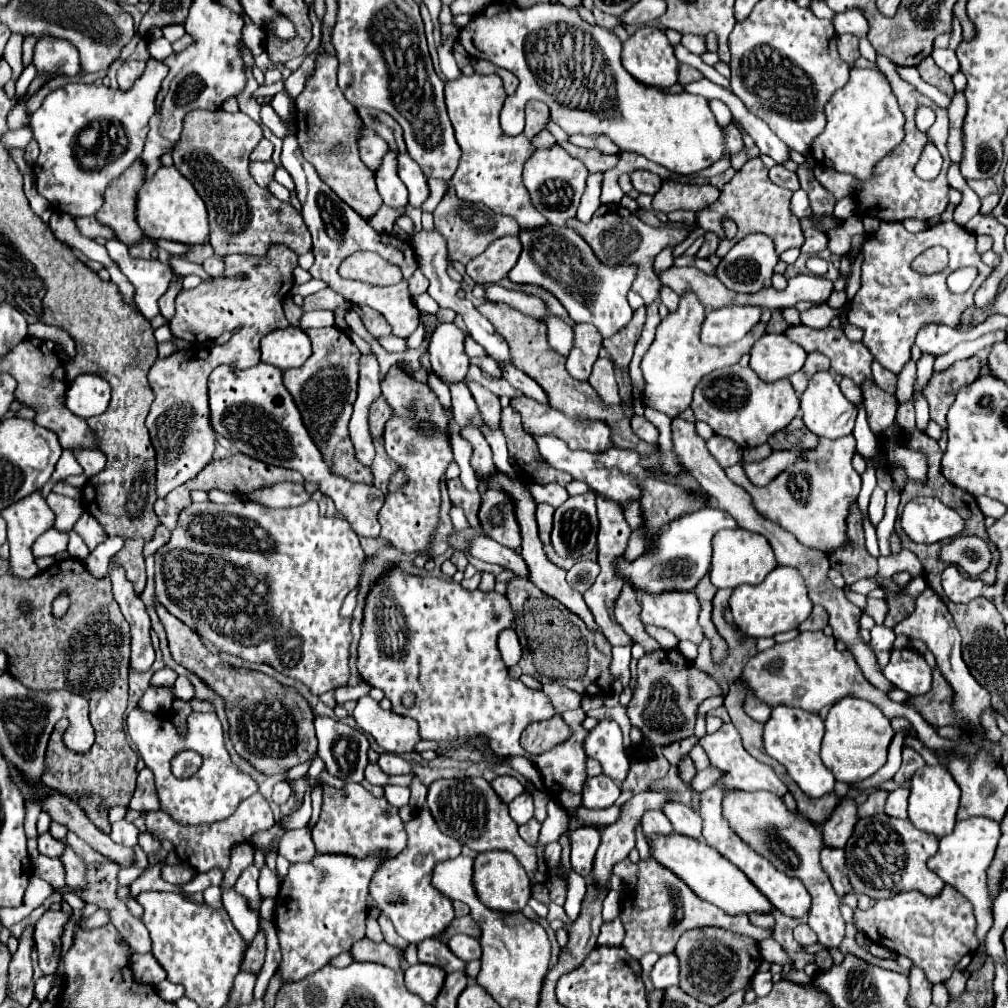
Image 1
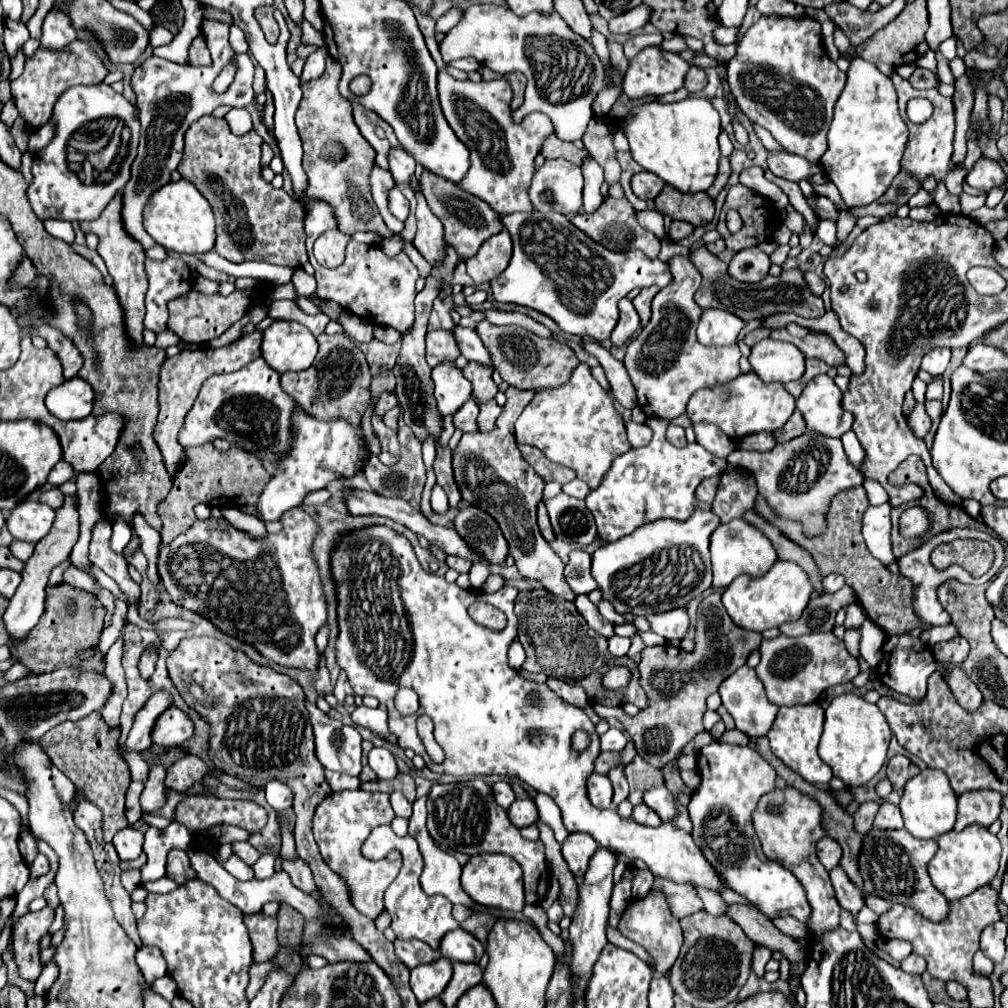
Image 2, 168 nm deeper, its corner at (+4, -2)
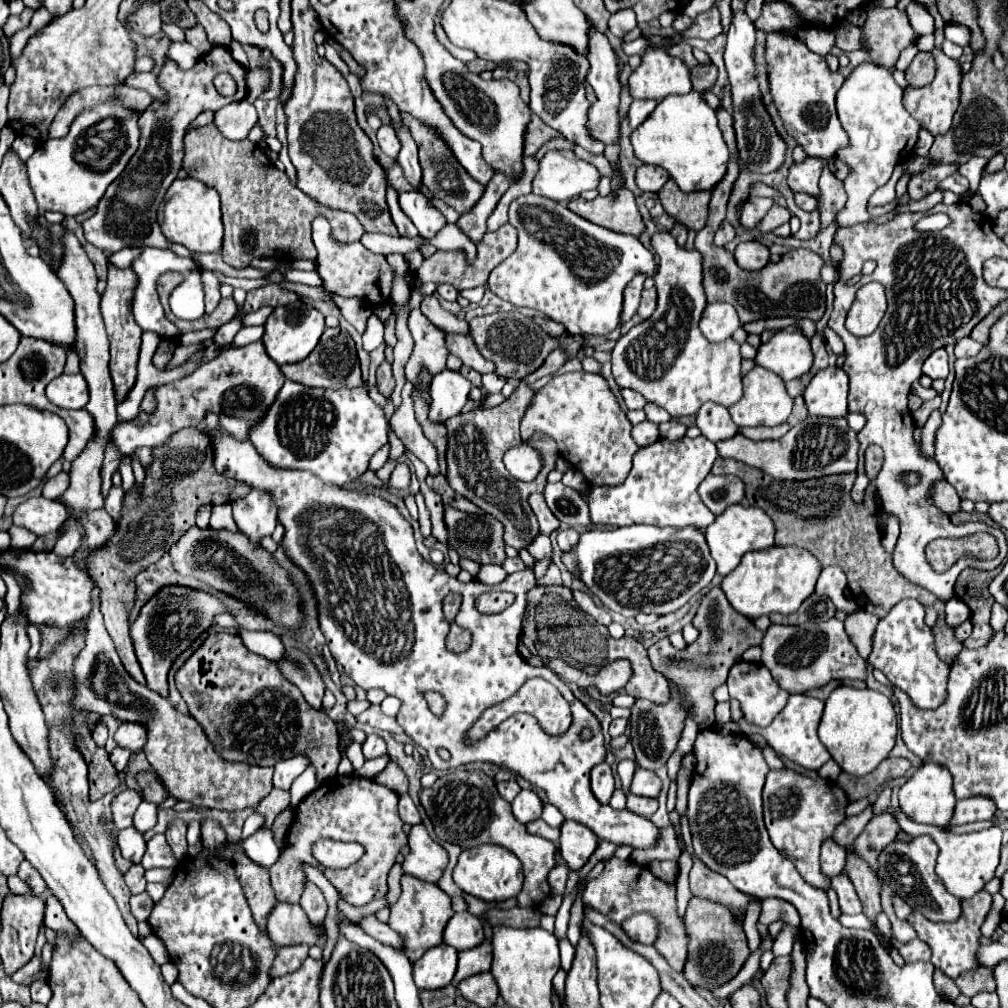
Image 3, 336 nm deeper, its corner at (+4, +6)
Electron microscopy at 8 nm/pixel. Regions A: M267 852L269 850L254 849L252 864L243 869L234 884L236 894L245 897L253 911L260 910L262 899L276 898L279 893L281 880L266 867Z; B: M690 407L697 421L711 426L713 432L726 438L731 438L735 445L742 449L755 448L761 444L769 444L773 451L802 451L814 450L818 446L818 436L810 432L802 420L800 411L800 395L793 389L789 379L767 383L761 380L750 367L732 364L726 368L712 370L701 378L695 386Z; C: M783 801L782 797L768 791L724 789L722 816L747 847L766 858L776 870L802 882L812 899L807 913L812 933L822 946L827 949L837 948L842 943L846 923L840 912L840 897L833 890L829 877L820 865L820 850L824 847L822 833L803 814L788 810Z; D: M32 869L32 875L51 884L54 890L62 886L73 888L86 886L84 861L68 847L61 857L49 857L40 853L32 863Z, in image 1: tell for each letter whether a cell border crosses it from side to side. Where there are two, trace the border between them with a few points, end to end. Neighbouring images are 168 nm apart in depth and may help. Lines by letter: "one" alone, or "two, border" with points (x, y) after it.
A: two, border (265, 867), (260, 870), (257, 878), (257, 889), (262, 898)
B: two, border (799, 414), (784, 427), (776, 431), (767, 442)
C: one
D: two, border (61, 857), (65, 873), (64, 883), (66, 885)

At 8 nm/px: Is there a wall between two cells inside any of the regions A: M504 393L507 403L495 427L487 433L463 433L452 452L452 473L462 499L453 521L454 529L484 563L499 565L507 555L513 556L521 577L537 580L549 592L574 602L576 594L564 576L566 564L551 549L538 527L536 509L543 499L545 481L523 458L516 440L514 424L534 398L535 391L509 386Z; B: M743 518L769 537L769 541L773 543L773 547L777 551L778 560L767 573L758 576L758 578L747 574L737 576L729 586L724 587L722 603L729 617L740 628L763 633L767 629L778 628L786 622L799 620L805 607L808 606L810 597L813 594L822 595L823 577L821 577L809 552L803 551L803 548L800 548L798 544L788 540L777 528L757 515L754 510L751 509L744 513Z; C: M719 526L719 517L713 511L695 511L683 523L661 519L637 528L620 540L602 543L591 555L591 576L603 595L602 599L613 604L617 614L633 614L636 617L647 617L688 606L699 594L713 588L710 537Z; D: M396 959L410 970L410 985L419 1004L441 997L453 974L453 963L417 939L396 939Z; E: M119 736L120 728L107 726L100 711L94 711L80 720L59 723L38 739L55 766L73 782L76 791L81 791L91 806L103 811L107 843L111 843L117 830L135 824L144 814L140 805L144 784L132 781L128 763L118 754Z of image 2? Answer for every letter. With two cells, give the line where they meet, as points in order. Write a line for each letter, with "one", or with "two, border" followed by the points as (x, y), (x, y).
A: two, border (462, 504), (465, 503), (478, 507), (495, 521), (506, 542), (508, 554)
B: two, border (778, 559), (794, 561), (807, 574), (815, 593)
C: one
D: two, border (440, 956), (426, 963), (419, 964), (410, 970)
E: two, border (132, 781), (125, 792), (123, 810), (126, 822), (129, 825)

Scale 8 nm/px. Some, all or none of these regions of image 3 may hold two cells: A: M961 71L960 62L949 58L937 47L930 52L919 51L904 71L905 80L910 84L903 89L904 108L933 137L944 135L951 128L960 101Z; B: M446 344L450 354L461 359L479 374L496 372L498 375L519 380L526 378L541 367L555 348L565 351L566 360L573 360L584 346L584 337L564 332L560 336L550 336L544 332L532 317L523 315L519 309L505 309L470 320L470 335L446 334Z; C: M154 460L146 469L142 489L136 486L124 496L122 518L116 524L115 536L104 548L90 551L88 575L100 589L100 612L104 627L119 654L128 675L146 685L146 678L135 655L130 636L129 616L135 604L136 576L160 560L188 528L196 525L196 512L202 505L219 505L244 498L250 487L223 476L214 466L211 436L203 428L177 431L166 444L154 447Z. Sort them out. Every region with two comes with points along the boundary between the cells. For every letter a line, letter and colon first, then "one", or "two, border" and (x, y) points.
A: two, border (930, 52), (935, 65), (935, 73), (931, 81), (922, 86), (910, 85)
B: two, border (470, 334), (475, 346), (495, 366), (496, 371)
C: one

